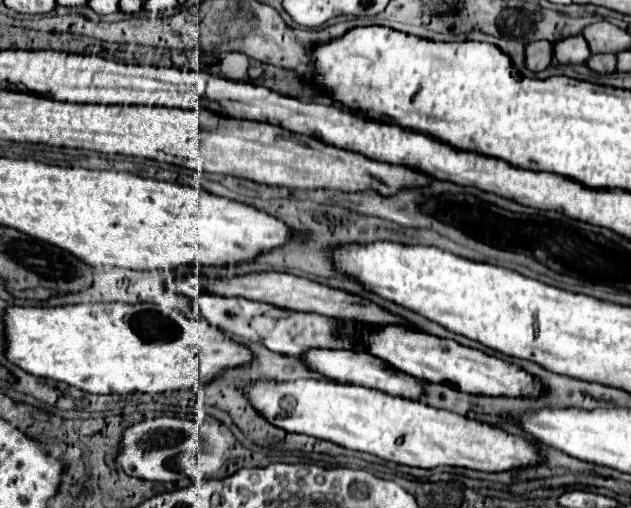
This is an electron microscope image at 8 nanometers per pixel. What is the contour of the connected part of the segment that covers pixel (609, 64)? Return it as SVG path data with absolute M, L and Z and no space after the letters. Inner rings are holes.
M603 53L603 55L591 55L585 63L595 73L613 73L615 71L615 55Z

